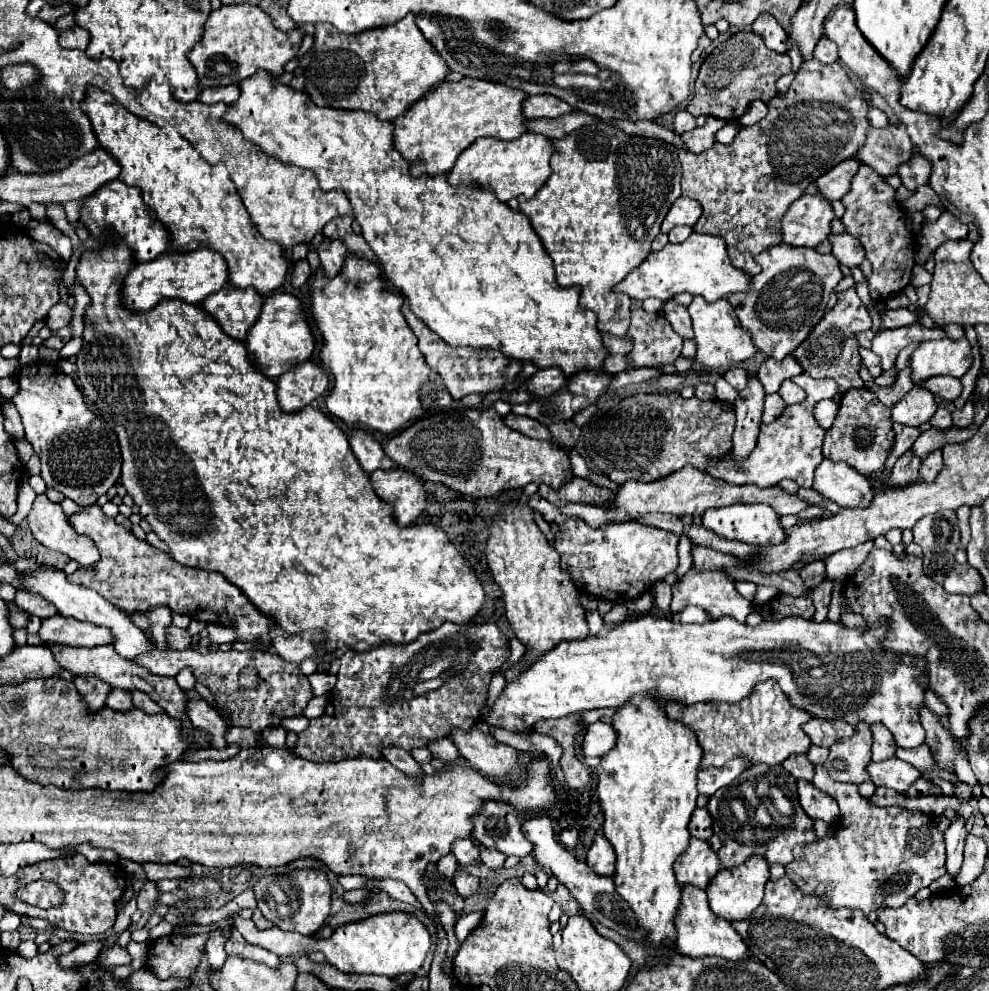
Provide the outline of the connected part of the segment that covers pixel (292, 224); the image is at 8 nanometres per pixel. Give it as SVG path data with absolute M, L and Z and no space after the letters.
M152 78L142 90L138 90L138 116L146 118L148 122L154 122L158 126L174 126L182 138L186 138L208 164L224 164L230 172L232 182L238 188L238 194L250 214L252 224L256 226L256 230L266 238L266 240L274 240L278 242L282 248L292 248L296 244L308 244L316 232L322 232L322 228L338 216L348 216L352 214L352 206L346 198L346 194L340 188L334 188L330 192L322 192L318 186L318 178L310 172L310 170L302 170L298 166L284 166L282 162L274 160L274 158L266 158L266 154L262 154L262 150L258 150L254 146L254 142L242 138L242 132L234 126L230 126L228 122L224 122L224 112L226 112L226 104L218 102L218 104L202 104L200 100L194 102L180 102L174 98L170 84L168 82L156 82L156 78Z

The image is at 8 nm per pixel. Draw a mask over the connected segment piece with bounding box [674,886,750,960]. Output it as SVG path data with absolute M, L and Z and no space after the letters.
M682 886L682 900L680 900L680 908L678 908L678 916L674 918L676 924L676 948L680 954L688 954L688 956L722 956L728 960L738 960L738 958L746 958L750 952L746 950L746 944L738 938L738 932L732 928L732 924L728 920L718 918L706 900L706 892L696 888L696 886Z

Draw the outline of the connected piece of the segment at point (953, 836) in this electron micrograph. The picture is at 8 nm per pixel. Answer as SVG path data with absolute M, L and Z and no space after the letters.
M956 812L956 818L950 822L948 830L944 832L944 840L946 840L946 852L948 852L948 860L946 860L946 872L956 878L958 870L962 866L962 852L964 852L964 840L966 840L966 828L964 828L966 820Z

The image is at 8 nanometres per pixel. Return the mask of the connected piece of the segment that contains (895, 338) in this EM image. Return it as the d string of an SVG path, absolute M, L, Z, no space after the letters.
M912 324L912 326L902 326L902 328L894 328L894 330L882 330L876 334L876 338L872 340L872 352L878 354L882 358L882 370L894 366L896 356L902 348L906 348L912 342L924 342L924 340L936 340L936 338L944 338L944 330L936 328L936 330L928 330L922 324Z

